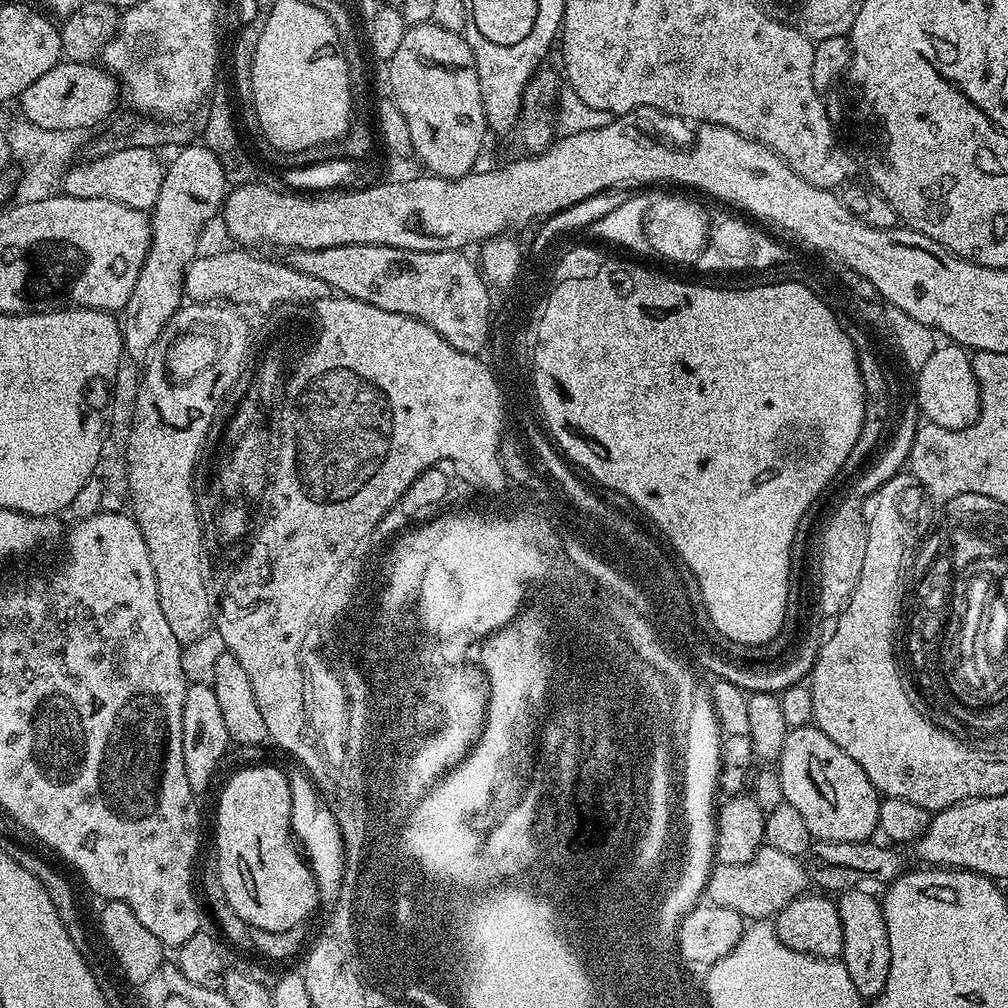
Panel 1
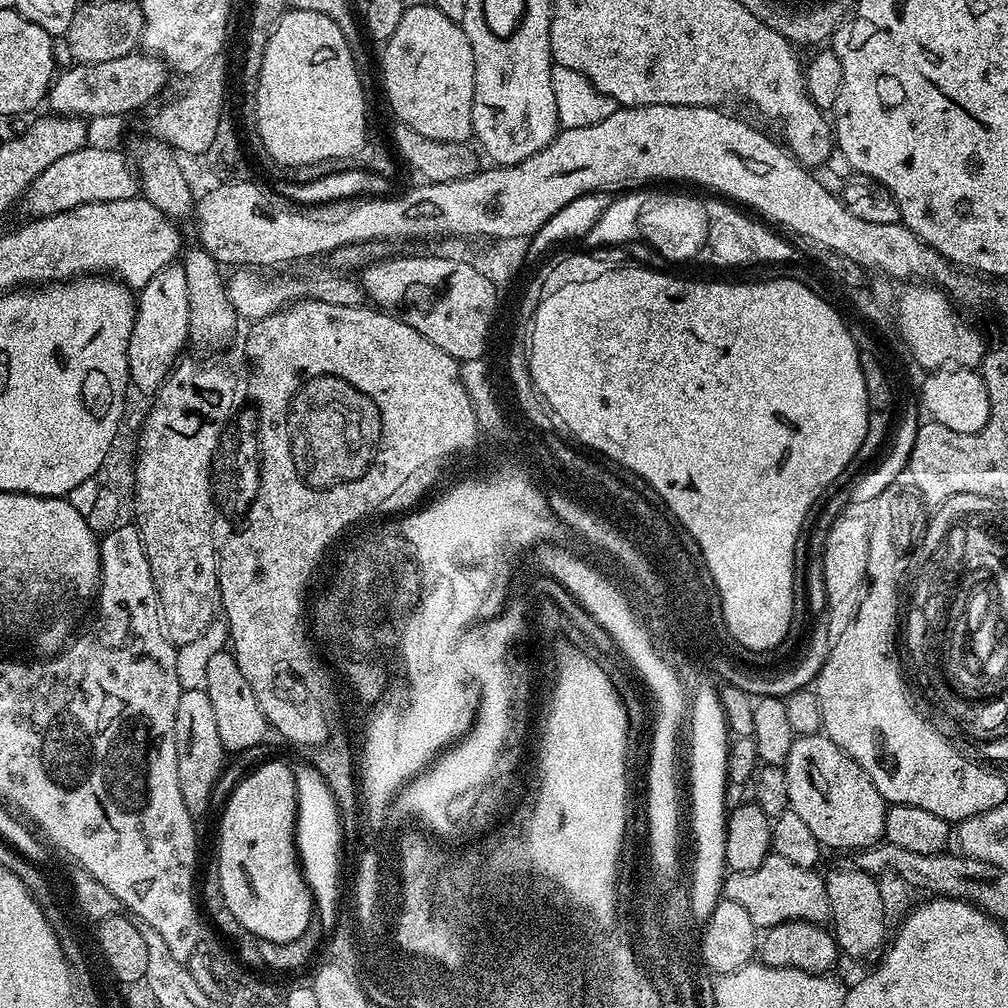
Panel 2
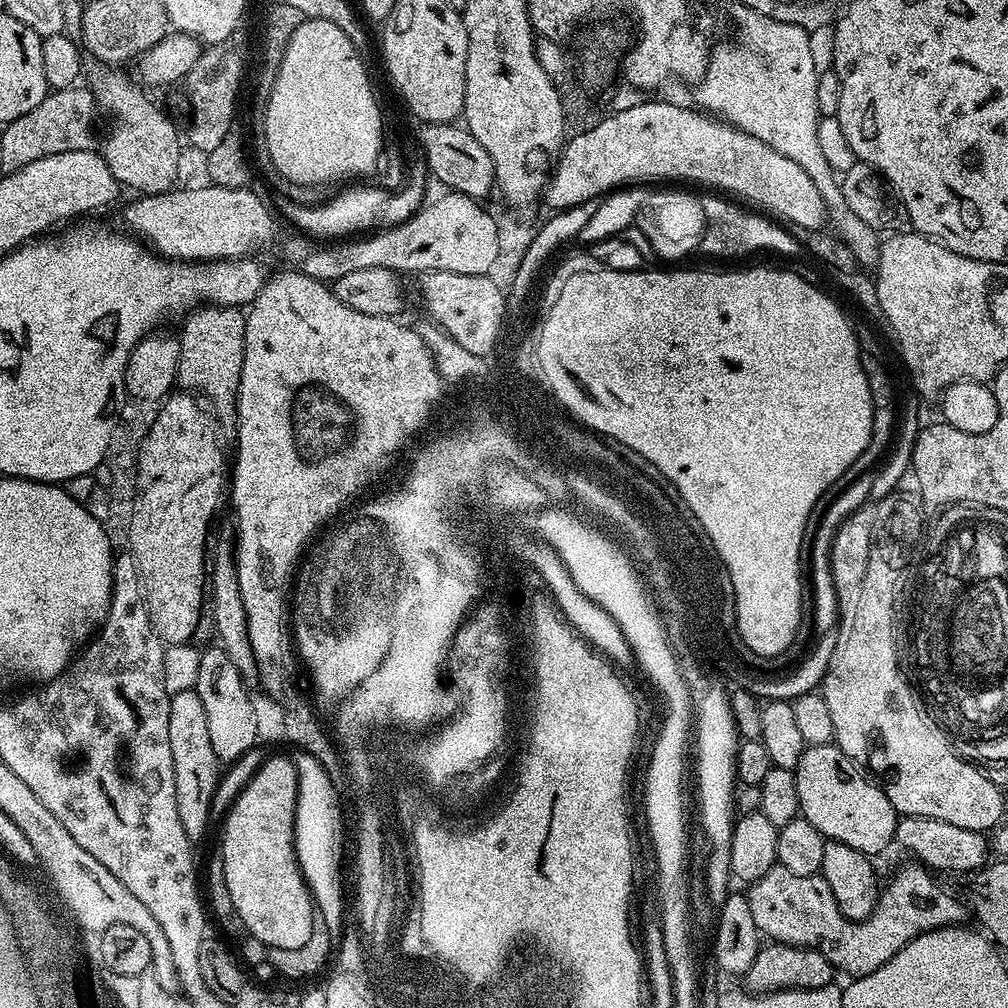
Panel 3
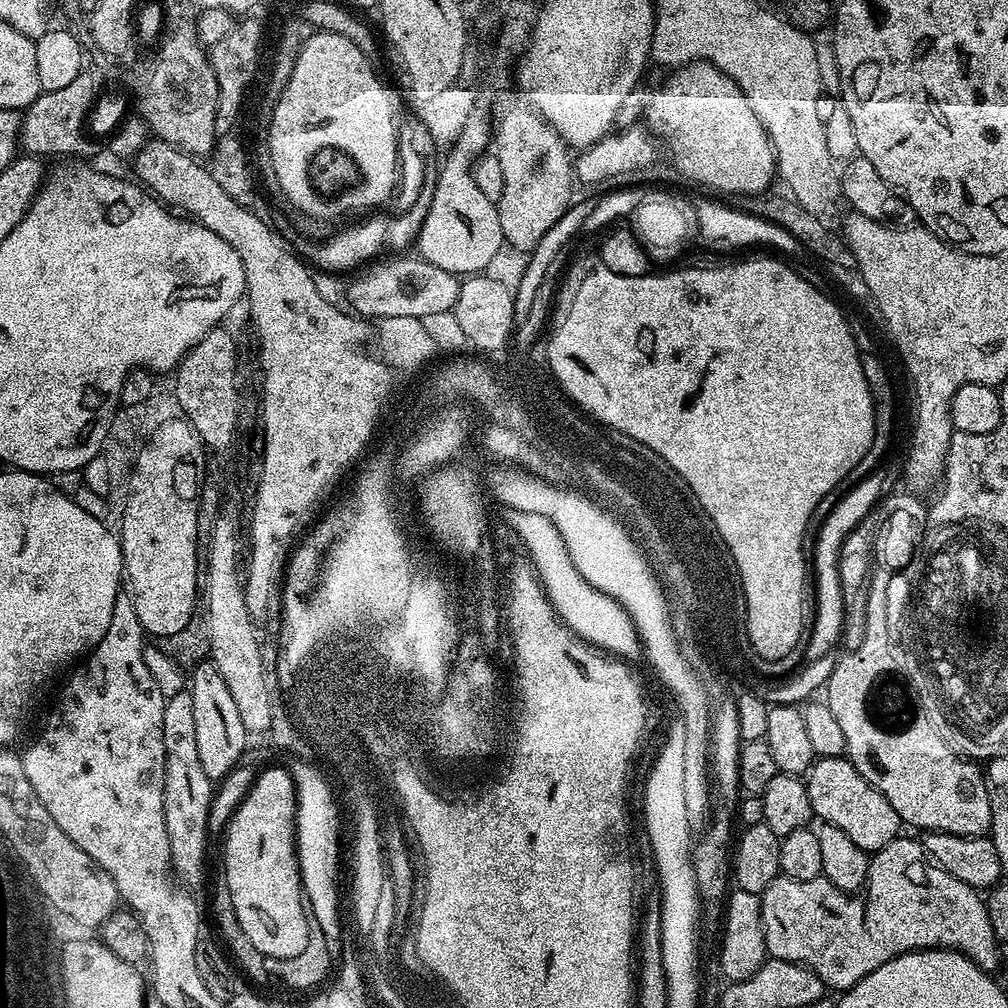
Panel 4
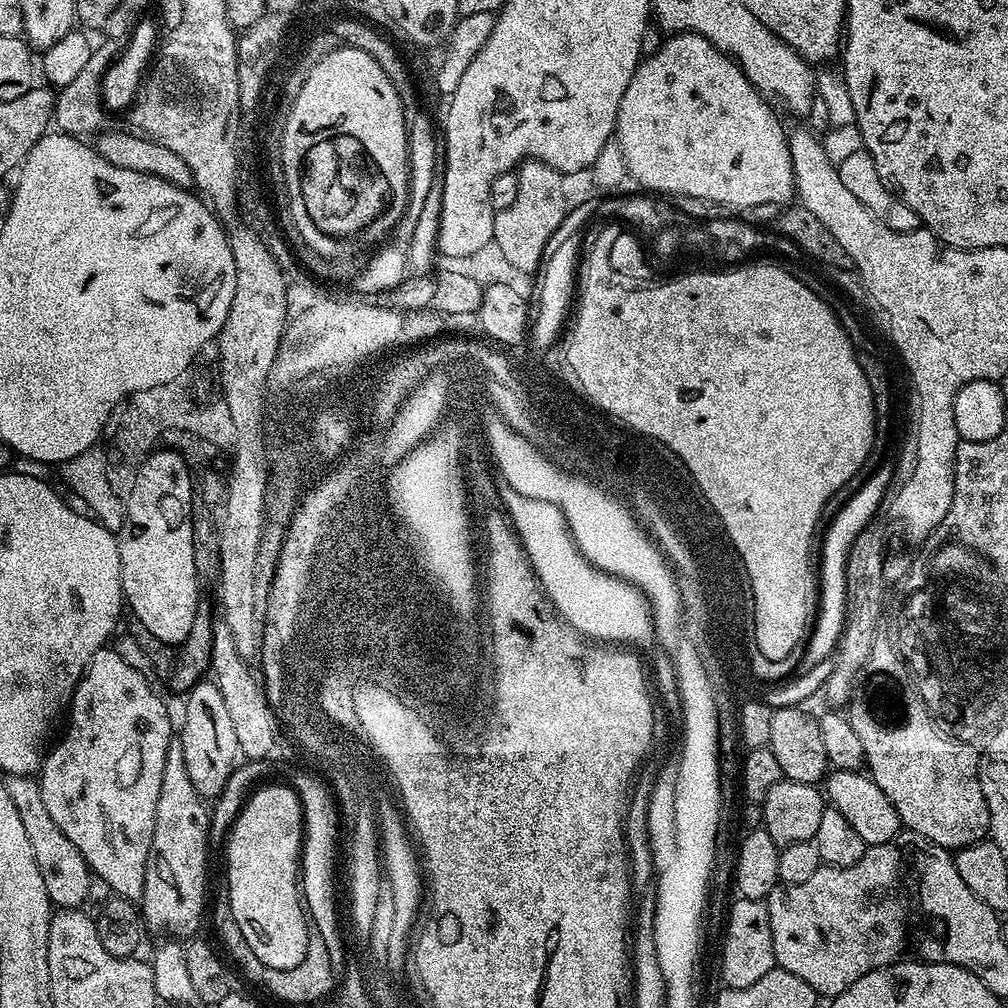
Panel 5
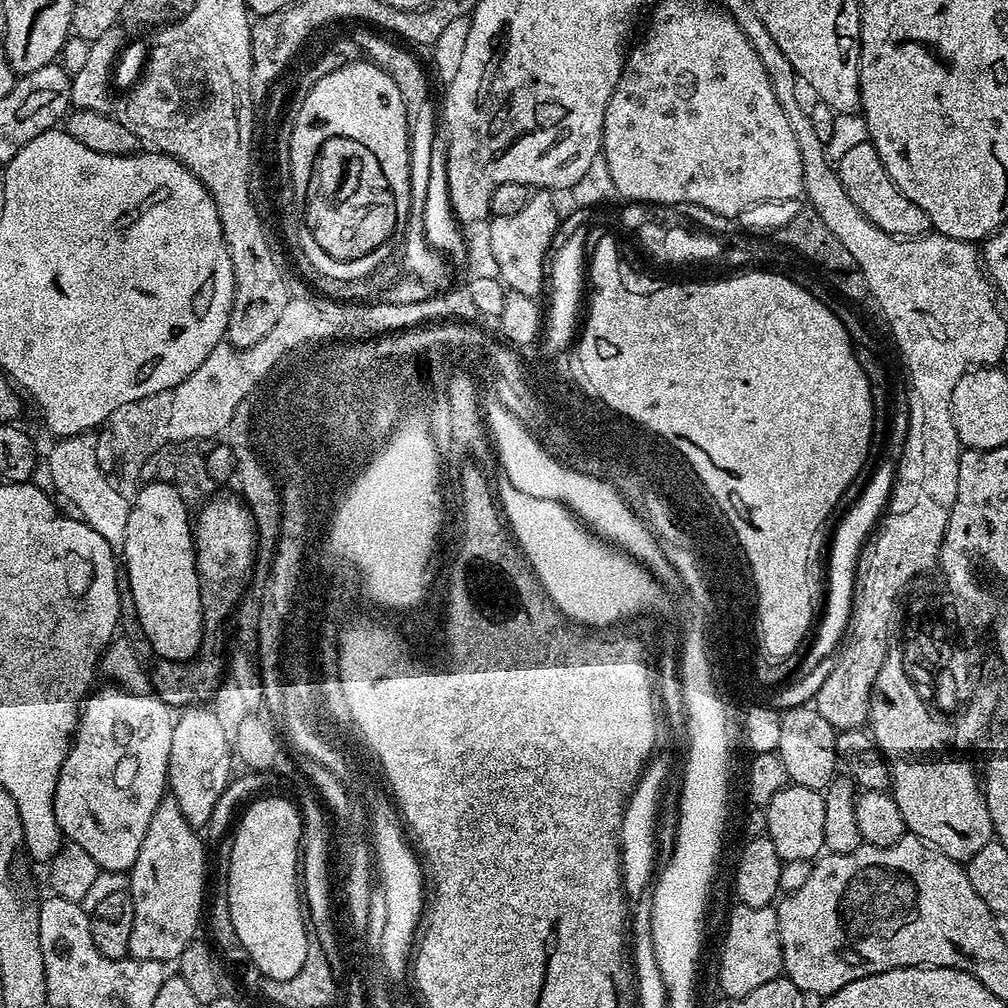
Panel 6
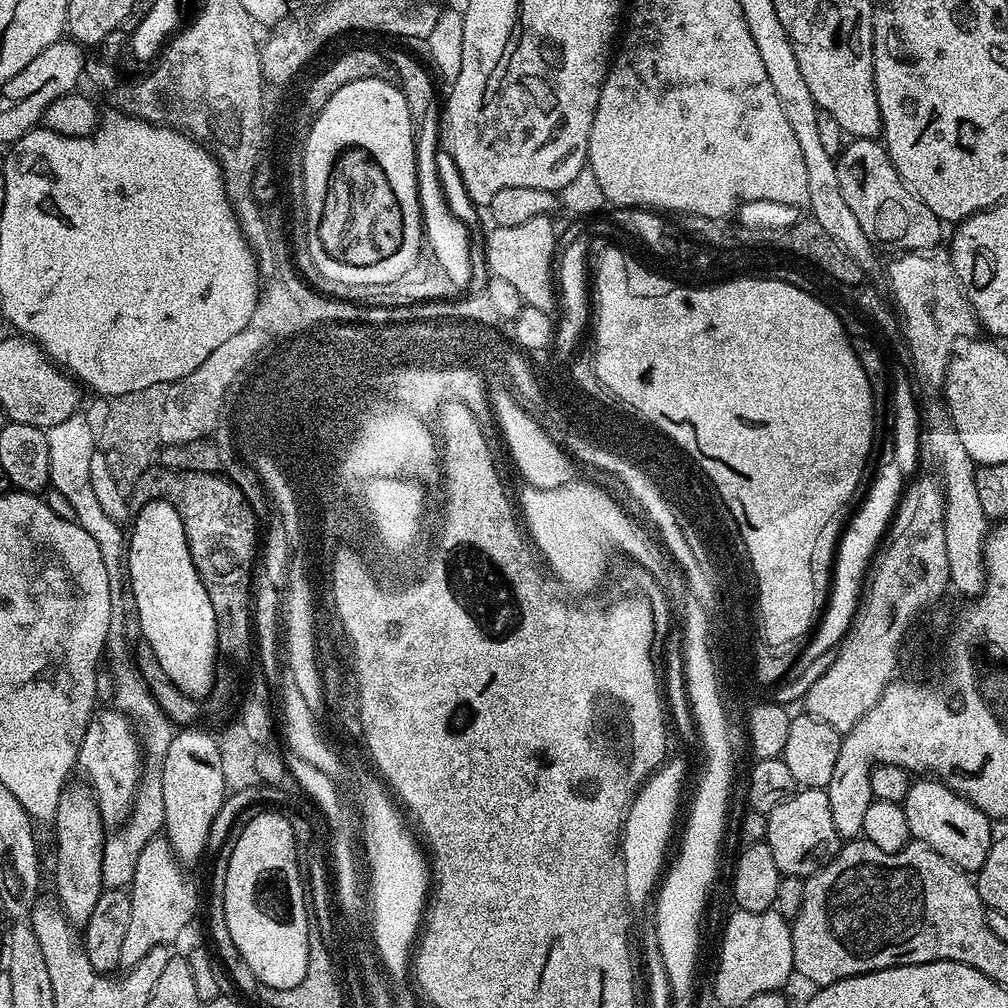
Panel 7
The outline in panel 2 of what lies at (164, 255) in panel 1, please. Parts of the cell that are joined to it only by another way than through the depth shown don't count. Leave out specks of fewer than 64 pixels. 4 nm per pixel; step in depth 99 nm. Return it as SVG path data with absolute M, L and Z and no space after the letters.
M183 263L167 264L136 296L136 317L130 330L126 376L140 392L154 394L164 387L164 379L181 359L184 344L189 343L190 294L186 290L186 274Z

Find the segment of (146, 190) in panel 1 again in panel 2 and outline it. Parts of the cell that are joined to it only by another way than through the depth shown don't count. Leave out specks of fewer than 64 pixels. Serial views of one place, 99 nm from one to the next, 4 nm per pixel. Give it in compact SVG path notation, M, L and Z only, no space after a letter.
M87 146L58 158L51 166L46 166L38 178L26 191L22 208L28 211L29 217L53 216L66 210L74 210L83 204L114 202L115 200L135 200L140 192L140 181L136 169L123 156L123 151L96 150Z

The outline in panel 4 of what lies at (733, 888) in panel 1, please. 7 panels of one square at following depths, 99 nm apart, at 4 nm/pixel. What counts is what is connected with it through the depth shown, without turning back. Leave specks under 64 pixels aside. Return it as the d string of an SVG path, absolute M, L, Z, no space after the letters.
M901 834L896 839L890 841L885 848L879 848L878 851L871 853L868 862L868 877L864 882L862 894L849 894L840 888L834 887L830 881L825 880L823 875L813 880L795 880L786 875L778 875L770 882L770 886L766 886L764 892L759 893L760 913L762 914L762 930L764 931L764 947L767 955L774 960L785 960L786 962L794 962L801 964L802 967L808 968L814 974L818 974L818 978L822 978L825 989L847 990L853 988L858 982L862 982L862 978L866 978L866 974L870 974L874 970L878 970L878 966L882 966L886 962L890 962L894 958L898 958L907 952L915 952L917 950L935 950L937 948L949 948L952 952L960 952L963 956L969 956L972 961L989 974L995 973L996 967L1000 964L1000 948L1001 941L996 939L994 930L988 921L988 906L985 897L981 895L977 889L972 888L966 882L958 882L958 878L954 878L954 874L946 874L946 870L942 870L938 865L932 863L928 859L927 852L924 851L923 843L919 839L911 840L907 834Z

